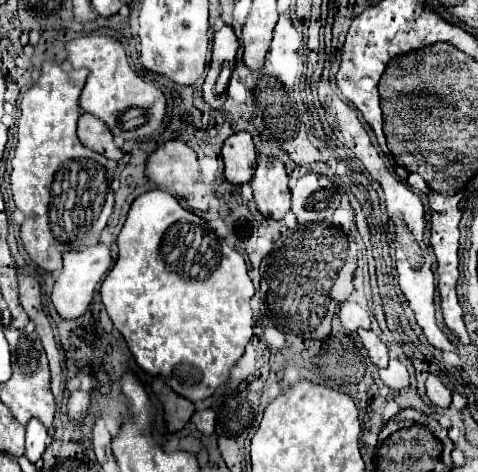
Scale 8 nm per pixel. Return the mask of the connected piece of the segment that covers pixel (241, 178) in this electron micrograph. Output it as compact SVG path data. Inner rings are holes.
M237 132L229 136L223 144L223 162L225 162L225 178L231 184L245 184L251 180L253 170L257 166L255 146L249 132Z

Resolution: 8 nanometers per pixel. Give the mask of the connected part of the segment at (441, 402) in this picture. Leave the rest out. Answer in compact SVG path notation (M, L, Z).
M429 376L425 386L427 386L427 396L435 406L447 408L451 404L451 390L437 376Z

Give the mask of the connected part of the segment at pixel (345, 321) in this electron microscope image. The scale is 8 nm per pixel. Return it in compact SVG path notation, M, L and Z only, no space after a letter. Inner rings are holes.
M345 302L341 304L341 312L339 312L341 324L353 332L357 328L369 328L369 312L365 308L361 308L355 302Z

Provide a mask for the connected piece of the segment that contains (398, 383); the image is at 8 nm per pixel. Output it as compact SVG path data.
M391 360L387 368L379 370L379 376L393 390L403 390L409 386L409 372L399 360Z

